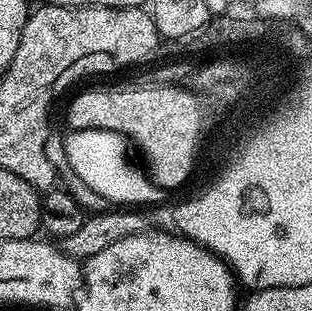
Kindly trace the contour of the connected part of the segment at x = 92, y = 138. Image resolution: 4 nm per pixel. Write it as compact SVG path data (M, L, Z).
M75 128L64 133L67 161L83 182L91 186L96 194L102 195L113 206L141 206L137 204L153 204L160 196L162 189L149 179L148 171L140 163L133 161L134 153L125 137L111 130L91 130L90 128Z

